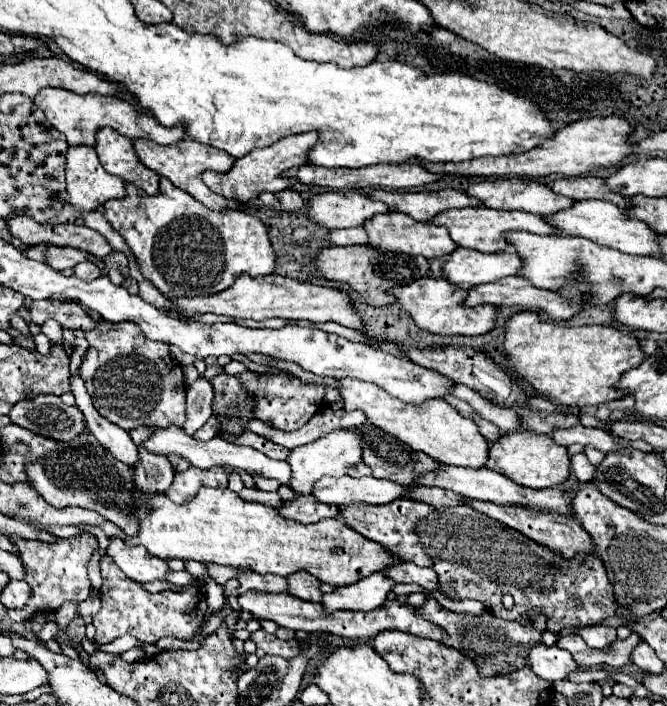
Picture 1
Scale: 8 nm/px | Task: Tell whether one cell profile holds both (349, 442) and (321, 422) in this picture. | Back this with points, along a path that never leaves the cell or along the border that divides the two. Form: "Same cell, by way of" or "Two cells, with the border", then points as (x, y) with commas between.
Two cells, with the border (291, 450), (300, 445), (311, 443), (336, 429), (355, 429)

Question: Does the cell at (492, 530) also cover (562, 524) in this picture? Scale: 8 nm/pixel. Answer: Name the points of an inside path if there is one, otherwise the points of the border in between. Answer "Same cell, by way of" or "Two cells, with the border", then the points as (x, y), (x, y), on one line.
Two cells, with the border (475, 509), (507, 525), (510, 529), (514, 529), (514, 531), (522, 532), (522, 535), (528, 536), (528, 539), (532, 539), (532, 541), (556, 553)

